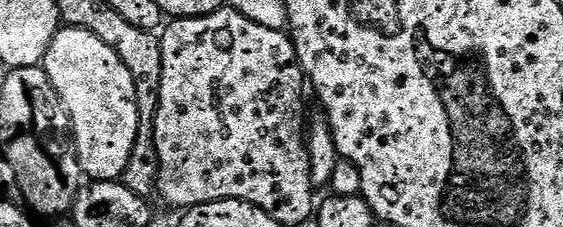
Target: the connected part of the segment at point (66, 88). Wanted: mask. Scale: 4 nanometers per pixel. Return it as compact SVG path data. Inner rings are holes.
M67 25L56 32L42 66L68 111L81 172L92 181L119 180L132 156L140 124L130 69L122 65L118 53L106 41L98 41L94 33Z

